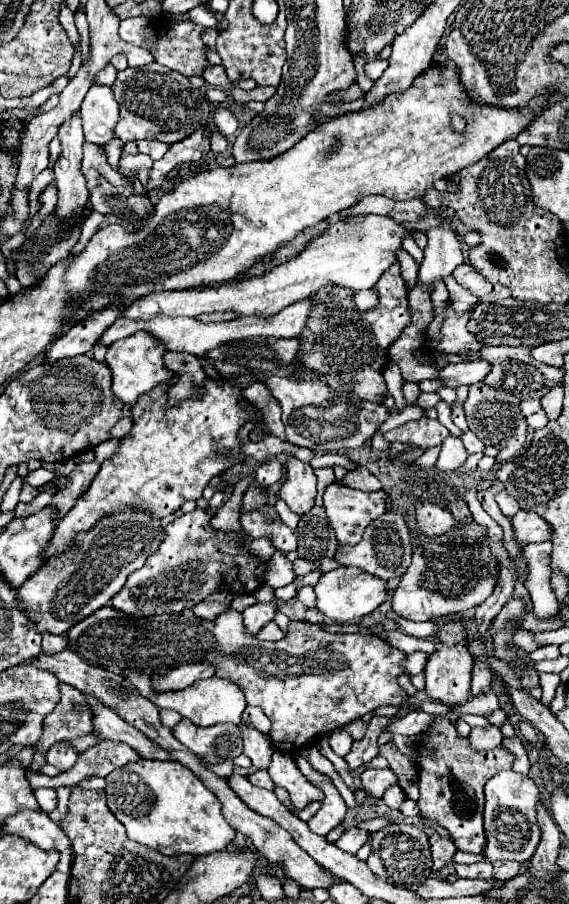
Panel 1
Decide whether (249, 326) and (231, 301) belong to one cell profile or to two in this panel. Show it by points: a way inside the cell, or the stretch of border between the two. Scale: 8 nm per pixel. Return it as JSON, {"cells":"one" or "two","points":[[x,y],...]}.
{"cells":"two","points":[[235,316],[272,317],[277,315],[282,309],[302,299],[310,298]]}

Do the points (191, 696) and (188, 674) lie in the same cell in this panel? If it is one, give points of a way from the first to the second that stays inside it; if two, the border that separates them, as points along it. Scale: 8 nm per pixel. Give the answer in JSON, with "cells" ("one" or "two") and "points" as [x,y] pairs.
{"cells":"two","points":[[151,676],[152,686],[159,693],[186,689],[186,687],[190,687],[195,682],[215,676]]}

